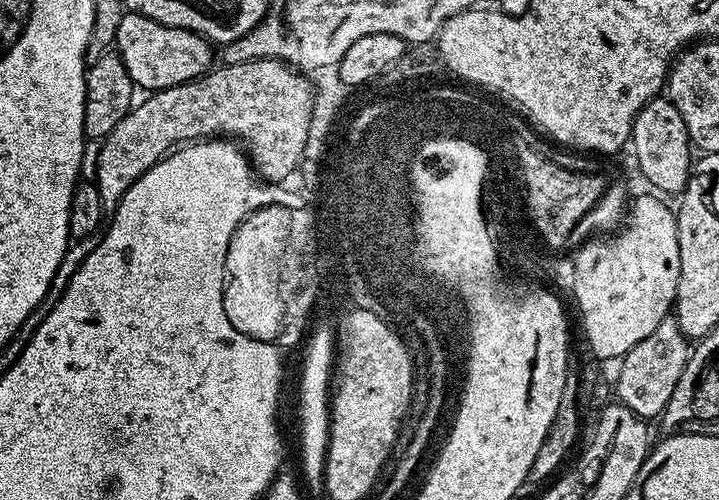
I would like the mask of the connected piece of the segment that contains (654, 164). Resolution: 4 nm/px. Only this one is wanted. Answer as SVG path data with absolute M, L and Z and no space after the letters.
M653 98L649 104L642 106L632 123L630 148L636 151L636 164L652 188L666 194L680 194L687 188L694 167L694 145L688 137L686 122L682 122L682 114L678 114L671 100Z

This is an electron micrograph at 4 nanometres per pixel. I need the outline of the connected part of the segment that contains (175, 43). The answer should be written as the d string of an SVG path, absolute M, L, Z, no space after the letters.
M125 11L118 26L114 48L122 58L133 84L137 89L147 90L149 93L197 80L214 64L213 45L204 37L185 28L159 24L137 12Z

